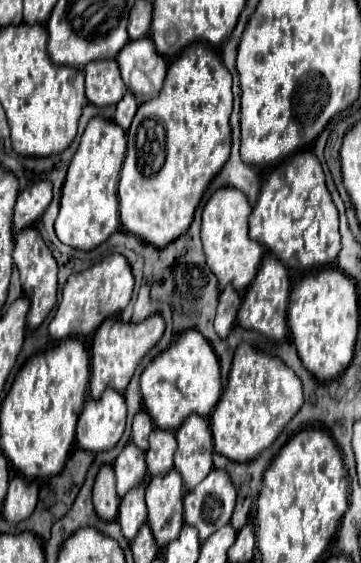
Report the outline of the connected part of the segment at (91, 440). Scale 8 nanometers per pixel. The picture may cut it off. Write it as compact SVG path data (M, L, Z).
M106 389L104 395L94 401L90 399L80 417L76 429L76 443L84 451L100 453L112 449L126 427L126 403L124 397L114 389Z

